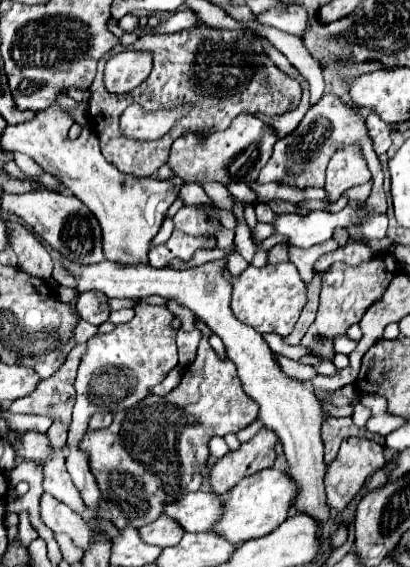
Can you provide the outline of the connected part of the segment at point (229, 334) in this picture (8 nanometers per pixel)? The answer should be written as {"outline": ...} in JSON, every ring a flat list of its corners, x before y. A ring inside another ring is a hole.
{"outline":[[64,260,64,266,76,276,78,292,100,290,108,298,146,298,146,296,158,294,190,308,196,314,196,318,200,318,212,332,216,332,226,346,228,358,238,368,238,376,244,392,258,402,260,420,264,422,264,426,272,428,278,434,288,460,288,470,294,472,294,478,298,478,298,486,302,486,302,494,298,494,298,506,294,506,294,510,306,510,308,514,314,514,314,518,322,522,328,520,330,508,326,506,326,492,324,492,326,462,324,462,324,444,320,438,322,406,318,398,314,396,314,392,306,388,302,380,290,378,282,372,274,352,264,342,264,338,234,316,230,308,232,286,222,278,222,268,226,266,226,260,220,260,220,264,218,260,206,262,202,266,188,268,182,272,176,272,170,268,158,270,146,264,124,266,108,260,92,266,82,266,82,264]]}

